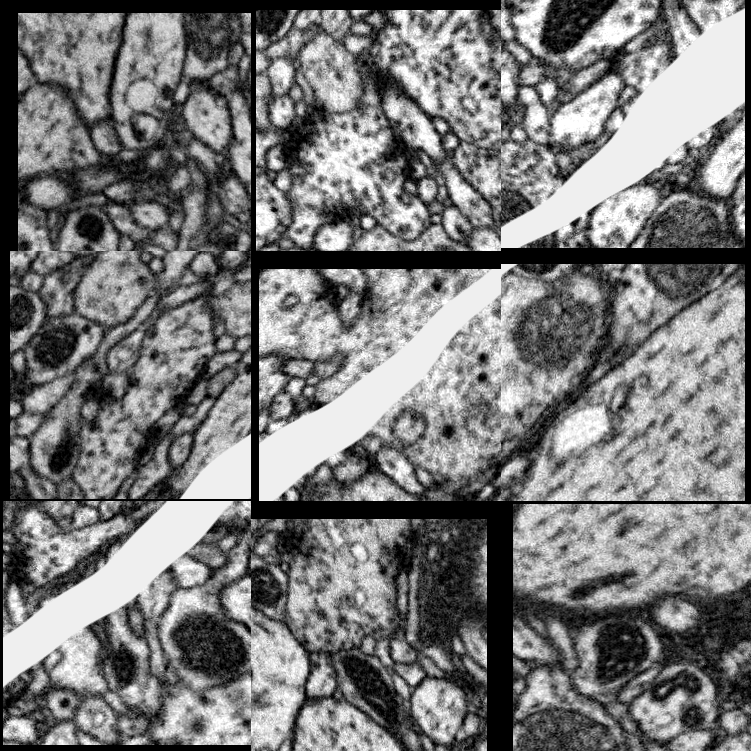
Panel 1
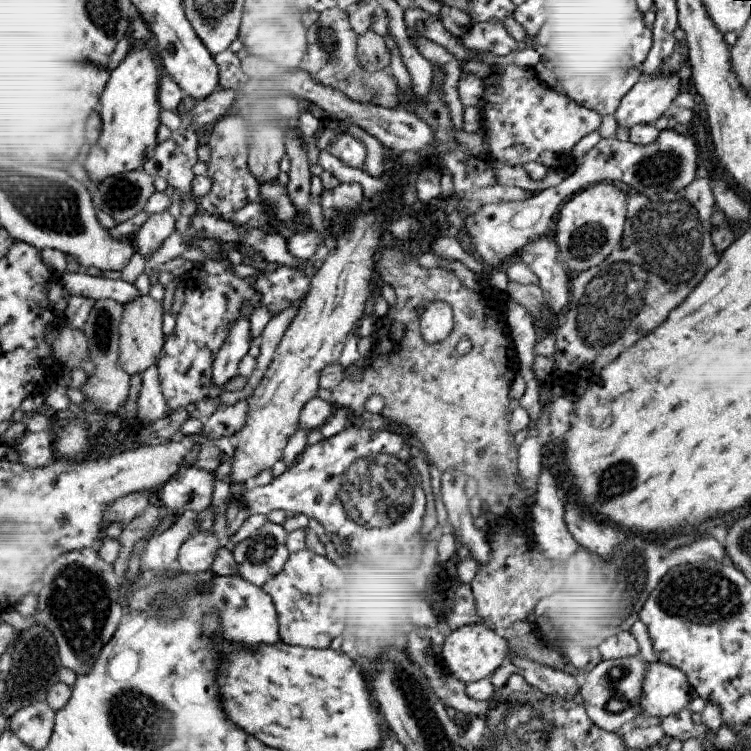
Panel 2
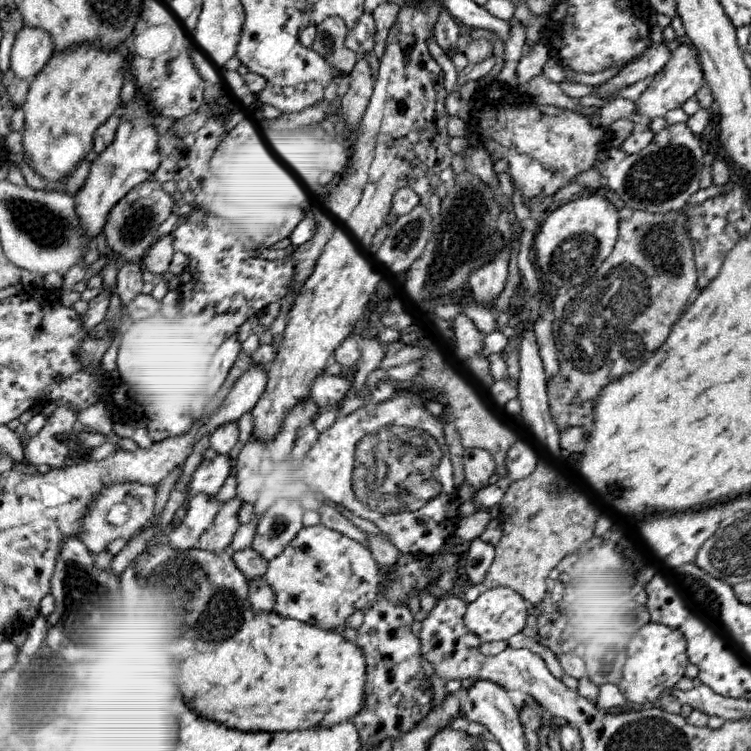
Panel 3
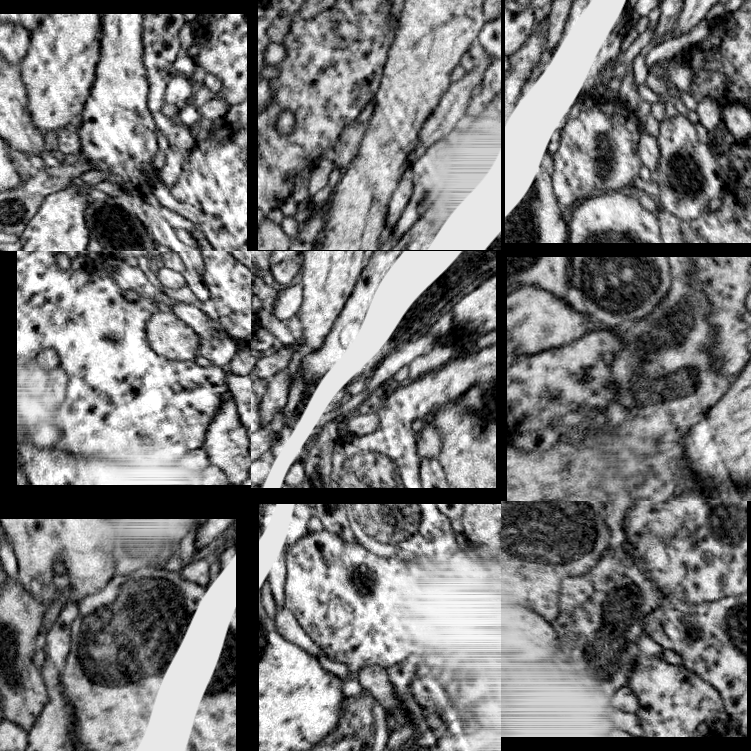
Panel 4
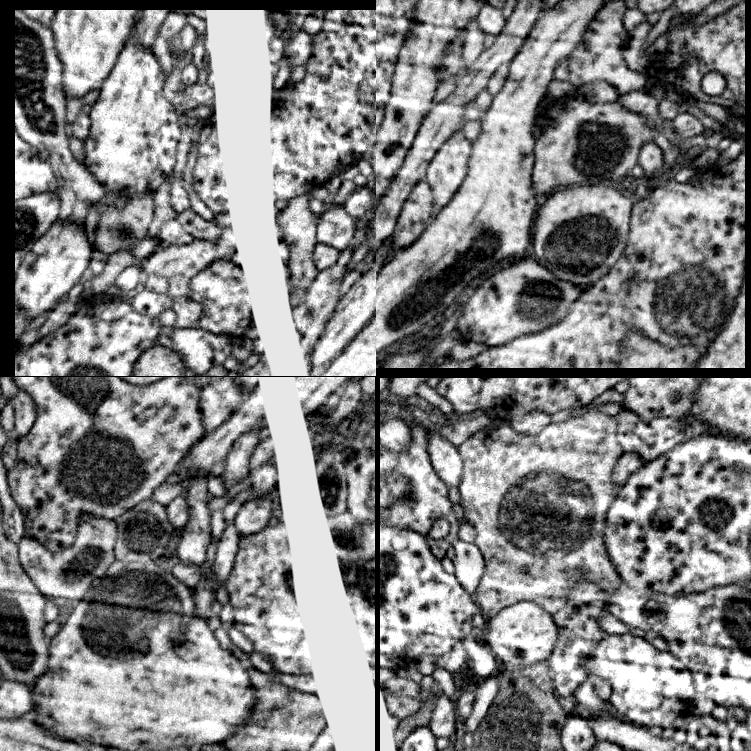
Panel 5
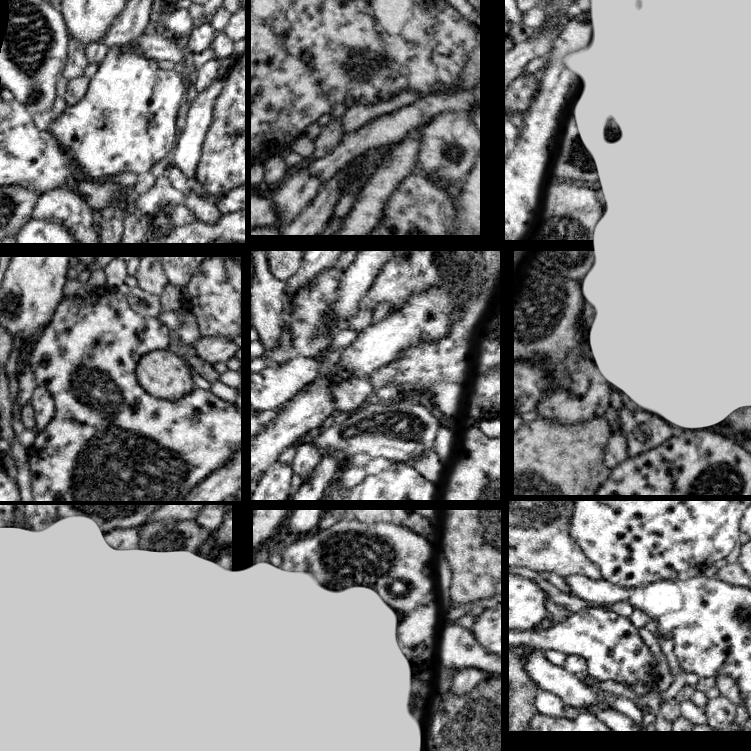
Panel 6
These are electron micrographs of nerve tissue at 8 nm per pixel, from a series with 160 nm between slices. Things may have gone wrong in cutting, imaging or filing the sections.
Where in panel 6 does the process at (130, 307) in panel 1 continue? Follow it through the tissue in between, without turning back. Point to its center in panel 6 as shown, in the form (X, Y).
(168, 376)

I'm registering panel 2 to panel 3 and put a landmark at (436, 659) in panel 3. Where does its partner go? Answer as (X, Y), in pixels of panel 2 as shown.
(422, 694)

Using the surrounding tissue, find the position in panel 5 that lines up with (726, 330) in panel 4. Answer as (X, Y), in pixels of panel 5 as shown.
(684, 282)

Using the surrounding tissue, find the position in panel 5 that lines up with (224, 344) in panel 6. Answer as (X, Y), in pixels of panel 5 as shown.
(228, 339)

